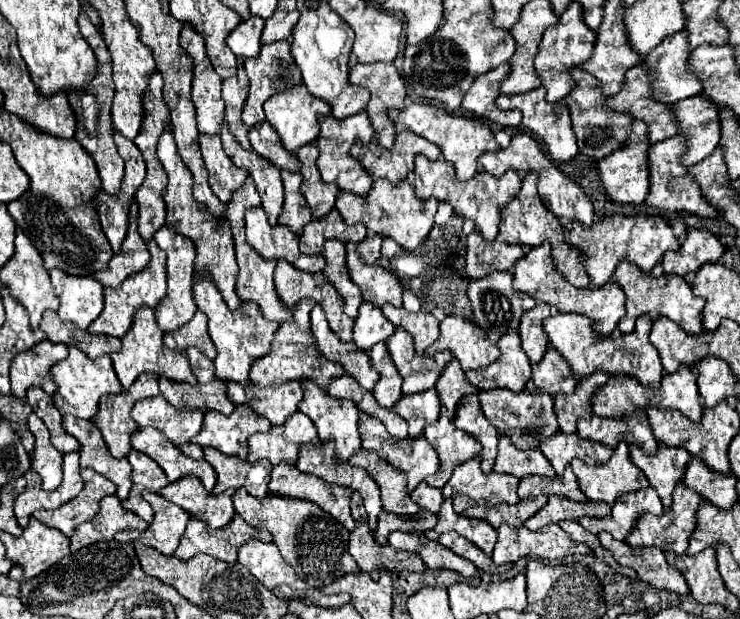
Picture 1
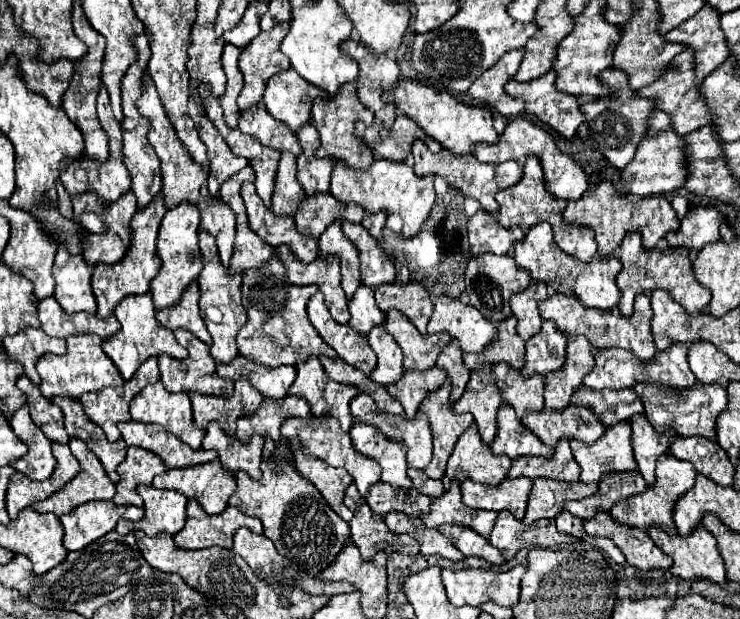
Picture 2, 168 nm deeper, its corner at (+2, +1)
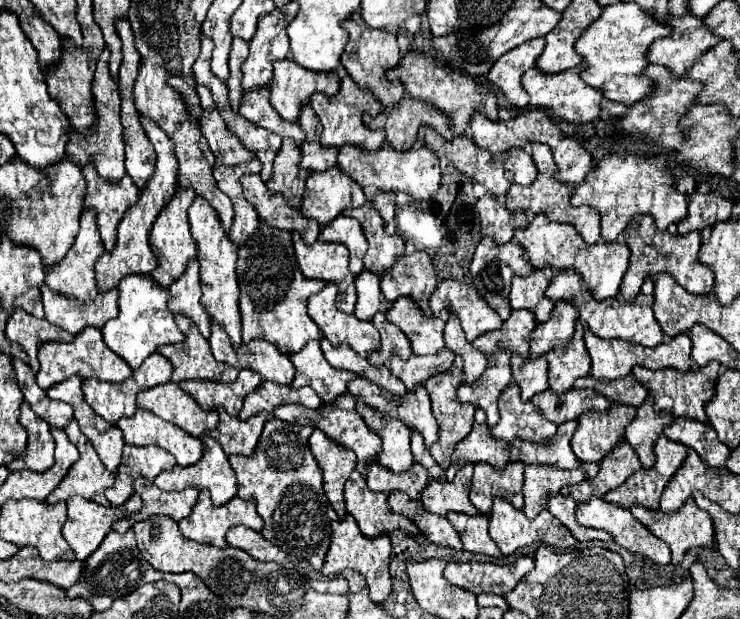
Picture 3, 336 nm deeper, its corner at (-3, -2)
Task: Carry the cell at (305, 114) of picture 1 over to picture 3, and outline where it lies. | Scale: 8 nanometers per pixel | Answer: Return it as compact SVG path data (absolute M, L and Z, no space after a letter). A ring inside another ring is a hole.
M294 60L274 62L274 76L270 80L270 102L284 120L296 122L300 106L308 102L308 96L322 92L334 96L340 86L338 72L314 72L306 70Z

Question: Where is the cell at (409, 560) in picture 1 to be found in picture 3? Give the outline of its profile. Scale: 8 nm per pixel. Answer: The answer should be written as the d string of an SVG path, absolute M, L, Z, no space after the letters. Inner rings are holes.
M358 470L352 472L344 486L344 500L348 514L356 518L362 534L368 538L388 534L396 528L414 536L418 534L418 528L410 518L396 514L388 508L386 494L368 490L366 480Z

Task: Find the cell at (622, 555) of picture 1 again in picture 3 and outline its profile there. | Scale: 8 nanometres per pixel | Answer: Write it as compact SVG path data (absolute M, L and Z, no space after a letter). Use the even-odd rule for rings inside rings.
M590 498L588 502L580 502L576 506L576 522L582 524L582 526L586 526L586 528L606 530L608 534L612 534L612 538L616 540L616 544L620 544L628 552L642 554L642 556L650 558L656 564L670 564L670 548L668 548L668 544L662 542L660 538L656 538L642 522L636 522L636 518L624 506L616 506L616 504L604 502L602 498Z

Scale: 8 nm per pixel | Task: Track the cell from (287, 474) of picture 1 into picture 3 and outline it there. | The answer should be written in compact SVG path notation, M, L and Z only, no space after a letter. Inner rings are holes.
M314 430L310 436L310 450L318 460L318 466L324 474L324 492L340 518L346 516L344 510L344 482L350 478L356 468L356 454L346 450L342 444L330 440L322 430Z

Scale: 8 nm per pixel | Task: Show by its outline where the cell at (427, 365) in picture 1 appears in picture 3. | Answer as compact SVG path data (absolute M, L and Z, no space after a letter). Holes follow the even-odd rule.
M398 298L386 312L388 320L396 324L410 340L416 354L436 354L444 348L444 324L448 310L440 316L426 316L412 298Z

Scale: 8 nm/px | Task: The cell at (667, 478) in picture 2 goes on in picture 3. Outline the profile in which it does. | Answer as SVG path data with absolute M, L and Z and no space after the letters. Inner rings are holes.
M660 434L658 440L656 440L656 444L654 444L654 456L656 456L656 462L654 462L652 468L636 470L632 476L626 478L626 482L622 482L620 486L616 486L614 490L608 490L604 494L604 500L612 502L612 504L626 506L626 508L630 508L634 504L642 504L642 506L648 506L652 510L658 510L660 494L662 494L664 486L668 484L668 480L672 478L672 474L676 474L676 470L682 466L684 458L686 458L686 446L680 444L680 442L672 442L664 434Z

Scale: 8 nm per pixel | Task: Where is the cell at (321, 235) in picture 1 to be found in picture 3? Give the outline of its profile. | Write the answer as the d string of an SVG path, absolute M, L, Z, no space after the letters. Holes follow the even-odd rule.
M334 166L322 172L310 172L306 178L306 192L300 210L306 218L314 218L320 226L326 226L344 210L362 204L364 190L356 186L348 174Z

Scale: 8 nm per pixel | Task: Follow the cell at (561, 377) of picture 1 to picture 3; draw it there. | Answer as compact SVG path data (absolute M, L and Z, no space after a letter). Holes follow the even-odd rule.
M558 300L550 318L538 324L530 334L530 356L544 356L548 350L568 342L572 338L574 324L578 320L578 310L570 300Z

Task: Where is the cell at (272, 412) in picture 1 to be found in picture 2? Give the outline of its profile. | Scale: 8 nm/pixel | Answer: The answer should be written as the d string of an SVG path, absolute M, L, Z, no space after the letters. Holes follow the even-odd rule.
M235 359L235 363L229 363L227 367L217 367L217 373L223 379L249 379L253 389L257 389L265 399L283 399L293 385L297 373L295 367L259 367L257 363L249 363L249 359Z

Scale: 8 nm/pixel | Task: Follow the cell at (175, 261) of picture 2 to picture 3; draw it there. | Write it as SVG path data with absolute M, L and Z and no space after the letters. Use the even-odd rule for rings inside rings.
M178 190L172 200L164 206L164 210L158 214L152 230L150 230L150 246L154 256L158 258L156 270L152 270L152 278L168 288L174 278L178 278L184 272L184 266L188 264L188 258L196 258L196 242L192 242L192 234L188 230L188 206L192 204L194 190Z

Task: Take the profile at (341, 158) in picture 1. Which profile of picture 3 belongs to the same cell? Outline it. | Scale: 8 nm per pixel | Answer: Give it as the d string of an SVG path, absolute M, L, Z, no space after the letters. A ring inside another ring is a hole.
M344 76L340 80L340 92L336 96L326 96L326 94L312 94L310 106L314 108L320 124L322 124L322 134L320 142L322 146L344 146L344 144L354 144L366 150L376 150L384 144L384 130L370 130L362 122L364 112L374 112L380 110L380 102L374 98L370 90L360 88L350 76Z

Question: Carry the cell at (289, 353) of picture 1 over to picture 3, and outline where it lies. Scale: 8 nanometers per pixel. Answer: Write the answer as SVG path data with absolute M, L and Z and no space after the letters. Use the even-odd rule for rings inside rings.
M260 220L256 236L238 246L236 276L240 286L242 342L264 338L274 342L284 354L290 354L302 350L310 340L322 340L318 326L306 314L306 302L310 294L324 288L324 282L306 278L300 272L288 230L266 226Z

